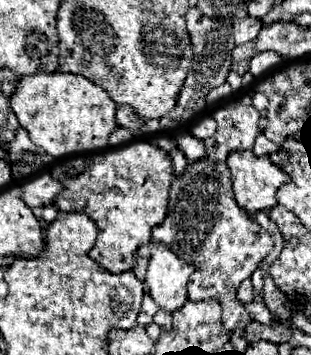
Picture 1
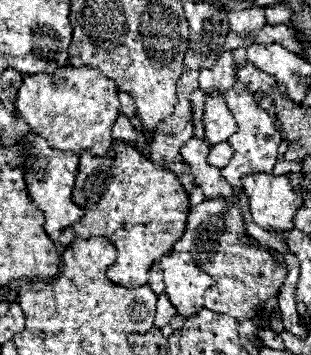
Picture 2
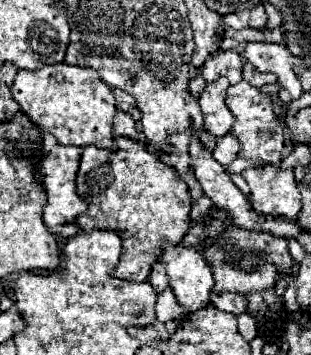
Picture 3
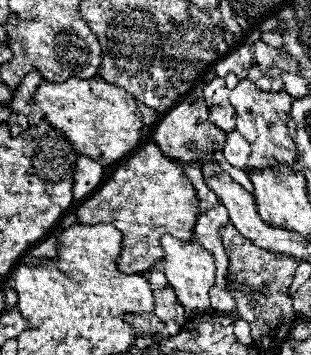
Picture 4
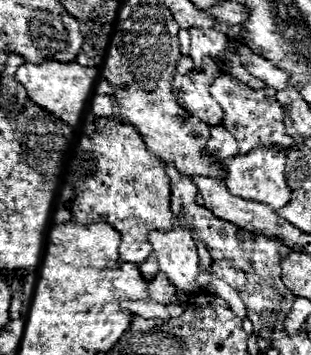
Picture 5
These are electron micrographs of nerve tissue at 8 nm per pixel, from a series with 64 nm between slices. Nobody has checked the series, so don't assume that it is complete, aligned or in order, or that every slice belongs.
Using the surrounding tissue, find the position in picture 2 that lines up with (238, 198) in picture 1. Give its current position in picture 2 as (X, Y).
(253, 224)

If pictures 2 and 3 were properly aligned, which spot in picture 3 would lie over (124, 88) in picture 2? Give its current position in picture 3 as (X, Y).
(122, 90)

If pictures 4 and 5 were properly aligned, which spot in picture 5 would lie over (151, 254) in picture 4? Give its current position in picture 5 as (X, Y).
(143, 251)

